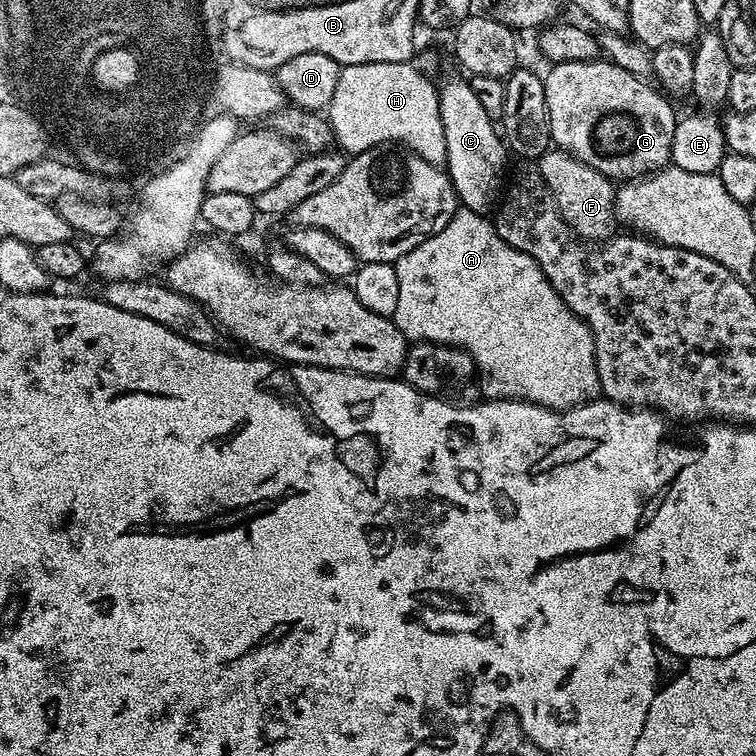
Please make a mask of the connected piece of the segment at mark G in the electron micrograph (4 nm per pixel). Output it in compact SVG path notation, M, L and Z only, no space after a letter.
M607 58L566 61L552 64L548 69L544 76L544 89L550 134L555 147L578 158L578 162L586 162L586 166L598 170L613 182L638 180L649 173L656 173L671 161L672 139L678 116L672 113L668 105L669 97L653 87L647 79L628 73Z

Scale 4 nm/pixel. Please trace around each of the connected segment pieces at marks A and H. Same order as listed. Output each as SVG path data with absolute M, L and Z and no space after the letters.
M461 207L438 234L397 260L395 268L399 297L390 319L410 342L446 344L469 352L487 399L525 400L543 408L563 410L601 395L594 338L587 324L558 298L538 262L507 244L487 215Z
M409 62L406 64L349 64L341 67L340 77L334 86L334 98L330 98L326 109L326 119L332 125L332 134L335 143L339 145L345 153L355 154L358 152L365 152L371 148L379 148L381 146L400 145L408 148L411 152L417 152L422 158L426 158L426 162L431 164L439 164L441 166L447 165L446 158L446 134L442 130L442 114L440 113L440 93L437 85L431 84L429 77L421 72L415 63Z

